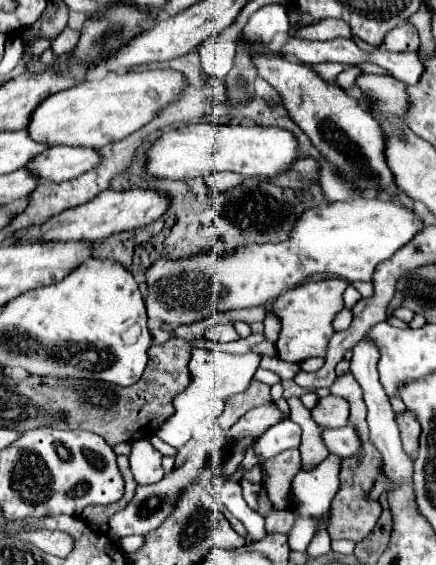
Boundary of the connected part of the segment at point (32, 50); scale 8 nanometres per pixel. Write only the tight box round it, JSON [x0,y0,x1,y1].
[25,38,51,56]

